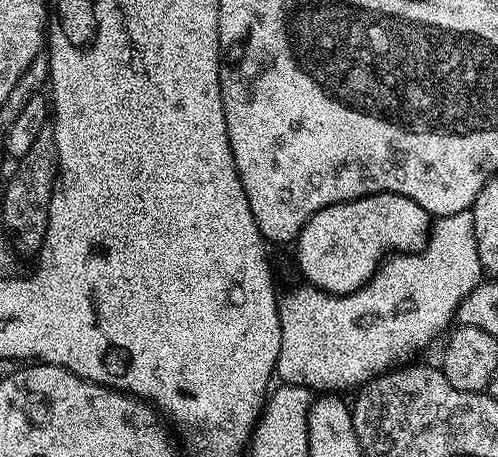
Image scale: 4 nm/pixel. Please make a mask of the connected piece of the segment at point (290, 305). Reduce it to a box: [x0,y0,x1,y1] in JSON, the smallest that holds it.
[276,210,482,389]

